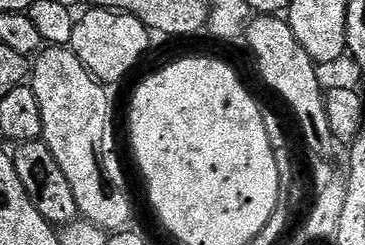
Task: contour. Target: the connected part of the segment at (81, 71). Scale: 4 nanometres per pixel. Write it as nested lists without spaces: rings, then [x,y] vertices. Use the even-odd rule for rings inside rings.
[[[45,46],[32,61],[31,87],[35,98],[39,98],[43,118],[41,135],[71,185],[78,213],[98,228],[124,229],[133,216],[133,200],[117,153],[113,104],[105,93],[106,85],[85,69],[72,47]]]

